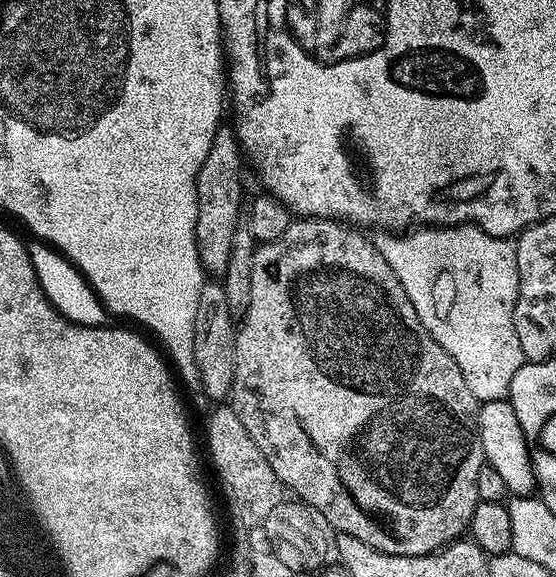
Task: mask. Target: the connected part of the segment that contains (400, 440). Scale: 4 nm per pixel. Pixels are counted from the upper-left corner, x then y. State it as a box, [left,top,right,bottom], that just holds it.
[230,218,484,558]

